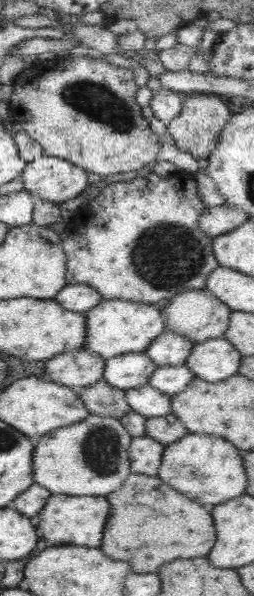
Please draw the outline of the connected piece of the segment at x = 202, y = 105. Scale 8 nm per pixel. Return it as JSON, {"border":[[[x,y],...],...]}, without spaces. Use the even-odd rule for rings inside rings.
{"border":[[[201,94],[183,100],[182,114],[174,118],[168,125],[169,133],[176,139],[178,148],[184,153],[189,153],[191,158],[208,159],[215,149],[222,129],[233,116],[226,101],[215,94]]]}

